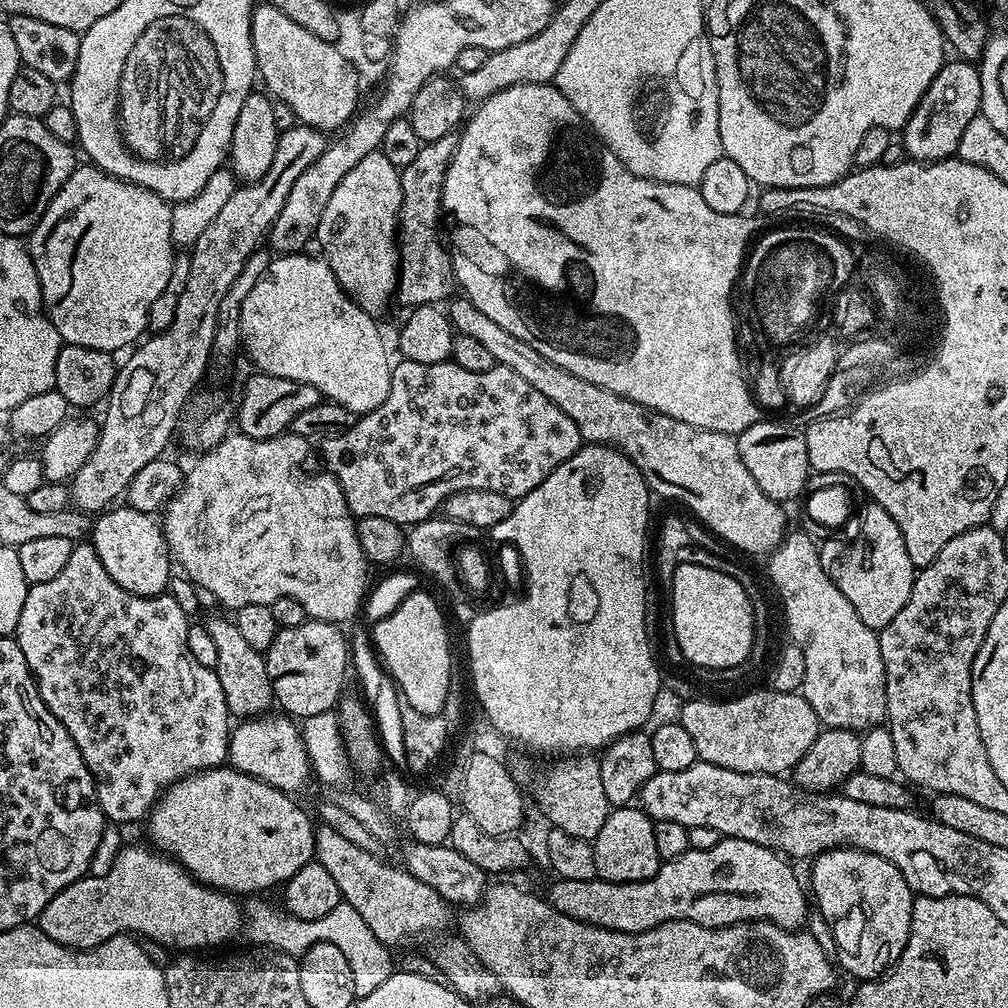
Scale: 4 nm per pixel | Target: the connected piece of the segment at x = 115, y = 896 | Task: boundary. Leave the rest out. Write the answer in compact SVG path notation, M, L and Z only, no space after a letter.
M132 844L129 848L128 845L121 847L114 866L110 866L106 874L101 876L89 874L66 886L58 894L54 894L54 898L50 898L50 902L46 902L46 906L40 911L38 917L40 931L46 934L46 938L73 950L96 948L110 937L121 934L131 934L145 941L153 940L164 948L180 948L176 950L216 948L219 944L234 939L239 932L241 935L242 908L241 905L240 908L236 905L235 895L201 884L171 856L148 848L143 848L140 844Z

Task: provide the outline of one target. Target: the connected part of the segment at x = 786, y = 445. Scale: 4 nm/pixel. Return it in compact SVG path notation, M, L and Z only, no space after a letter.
M757 419L744 432L736 436L738 454L742 462L746 462L746 470L754 477L754 482L770 499L777 502L792 500L799 492L803 493L808 487L810 469L806 454L806 438L798 427L791 428L780 420Z

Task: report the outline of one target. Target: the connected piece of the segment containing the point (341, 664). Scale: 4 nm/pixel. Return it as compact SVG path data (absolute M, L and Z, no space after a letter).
M309 618L302 626L277 631L264 661L275 703L281 704L289 717L303 718L331 712L339 705L345 691L344 675L350 672L350 640L340 628L343 627L331 620Z

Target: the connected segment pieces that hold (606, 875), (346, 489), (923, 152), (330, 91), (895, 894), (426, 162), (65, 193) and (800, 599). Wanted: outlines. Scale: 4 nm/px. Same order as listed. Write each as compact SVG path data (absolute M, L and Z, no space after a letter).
M616 806L609 811L602 830L591 841L596 875L610 882L638 882L650 878L660 869L658 846L654 843L654 821L639 806Z
M401 359L392 369L390 378L390 390L386 395L386 400L377 409L361 415L346 434L338 434L338 438L330 438L323 441L324 456L322 452L322 464L327 471L332 473L332 477L342 486L342 494L346 498L346 506L352 511L353 517L373 516L374 518L390 518L390 522L401 526L411 526L423 520L433 519L441 511L443 502L450 498L452 494L465 492L466 490L495 490L497 494L506 494L513 502L521 496L530 494L530 490L537 488L543 480L562 462L566 462L582 446L580 431L578 426L546 394L541 394L526 382L526 378L521 378L519 374L514 374L514 370L501 368L499 366L486 370L482 374L474 374L471 370L462 370L462 366L453 364L423 364L422 362L410 362Z
M959 58L945 61L934 81L927 87L926 94L919 100L918 106L908 118L907 126L902 130L904 148L911 159L917 162L932 163L935 160L949 159L958 151L964 129L980 113L981 76L979 69L971 61Z
M270 2L257 3L253 7L250 34L254 42L256 71L262 84L264 80L263 87L273 97L286 102L286 106L294 110L299 123L318 128L325 134L332 134L335 128L343 129L357 115L356 103L360 100L360 76L356 73L355 66L335 48L337 45L333 41L318 38L318 34L310 34L310 30L298 26L298 22L292 21L291 18L286 18L286 14L282 14L282 10L278 10L278 6Z
M832 848L829 852L821 852L811 864L810 892L815 907L816 904L820 907L817 908L819 915L824 916L832 928L836 943L835 959L838 964L840 960L839 967L844 967L850 975L857 976L855 979L860 982L883 976L895 964L908 941L914 899L912 887L886 858L878 858L878 854L864 852L861 848Z
M451 135L438 138L429 144L421 143L414 162L410 162L410 166L403 168L400 174L402 186L402 206L398 225L400 274L396 281L395 299L401 300L408 310L423 304L443 305L453 295L452 288L454 292L457 287L456 275L452 269L452 257L438 227L438 221L441 219L442 182L452 161L456 141L457 137Z
M91 162L81 163L70 174L70 178L66 178L66 182L60 187L58 194L54 194L54 198L46 206L42 218L32 227L26 240L28 253L34 262L34 270L40 283L44 312L50 318L54 330L58 330L60 339L64 344L86 346L90 350L102 350L103 352L116 354L119 353L119 348L124 348L127 344L130 344L130 346L135 345L145 335L150 306L154 306L154 298L158 298L158 294L162 294L162 290L166 290L166 282L170 282L170 274L172 273L174 245L172 231L170 230L171 217L172 204L163 200L159 194L151 192L149 188L132 184L128 180L119 180L117 176L111 176L108 172L103 172L102 169L97 168Z
M789 531L784 541L767 557L768 576L784 603L784 620L788 623L791 643L798 644L806 658L806 674L802 694L810 706L814 706L814 714L818 714L824 728L845 728L861 734L870 728L883 725L888 719L886 706L886 678L884 663L877 629L866 626L862 618L858 618L854 606L838 586L826 574L822 566L820 549L817 541L812 541L804 532Z

